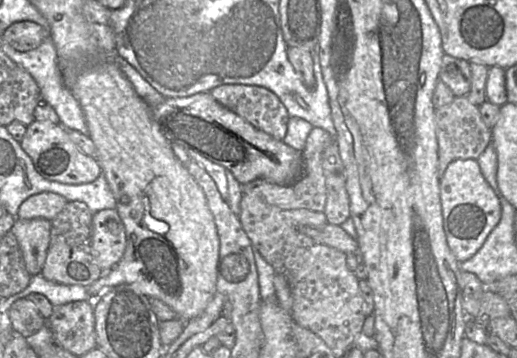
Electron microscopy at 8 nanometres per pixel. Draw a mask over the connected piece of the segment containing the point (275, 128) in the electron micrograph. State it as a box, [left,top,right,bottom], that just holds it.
[210,84,290,141]

